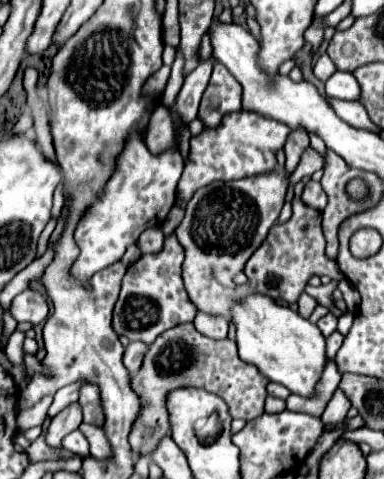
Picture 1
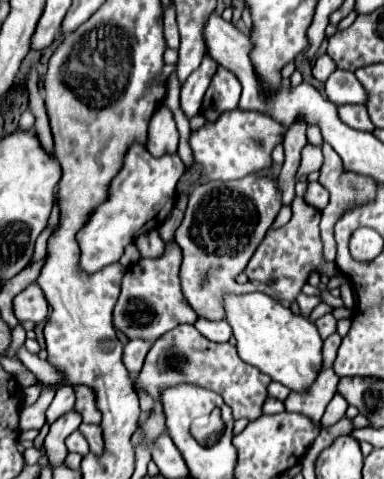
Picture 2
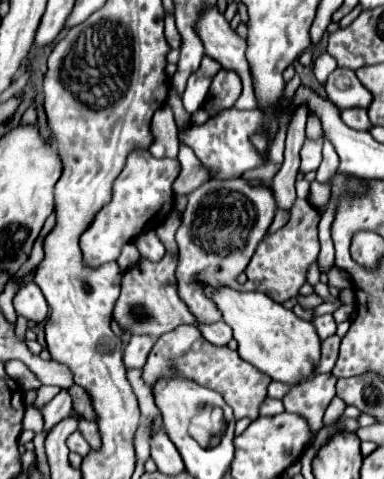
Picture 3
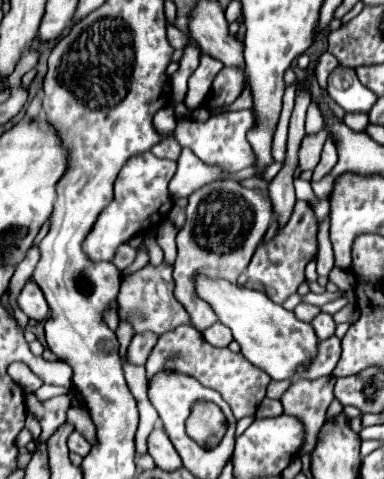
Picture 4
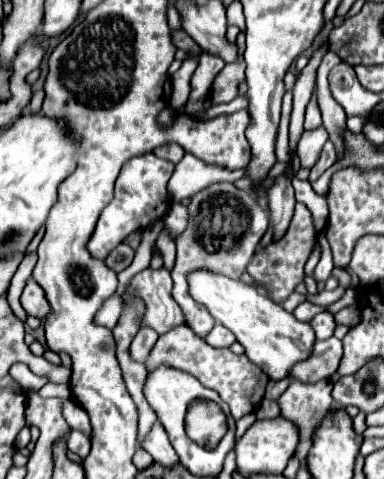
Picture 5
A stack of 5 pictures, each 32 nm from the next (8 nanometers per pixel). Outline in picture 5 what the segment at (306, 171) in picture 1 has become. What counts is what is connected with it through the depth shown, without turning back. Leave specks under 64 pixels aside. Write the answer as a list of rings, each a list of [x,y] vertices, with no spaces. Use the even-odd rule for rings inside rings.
[[[318,126],[314,130],[304,130],[296,151],[302,168],[312,168],[316,164],[326,140],[328,140],[328,132],[324,126]]]

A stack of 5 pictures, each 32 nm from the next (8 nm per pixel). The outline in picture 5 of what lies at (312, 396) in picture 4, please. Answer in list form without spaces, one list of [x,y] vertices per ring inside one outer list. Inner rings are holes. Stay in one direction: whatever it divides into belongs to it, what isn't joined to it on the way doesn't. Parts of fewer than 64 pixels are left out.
[[[292,380],[288,390],[278,398],[280,416],[292,420],[292,424],[296,424],[300,432],[300,440],[294,452],[298,460],[306,458],[312,446],[312,432],[332,404],[330,392],[332,392],[330,380],[320,380],[314,384],[302,384]]]

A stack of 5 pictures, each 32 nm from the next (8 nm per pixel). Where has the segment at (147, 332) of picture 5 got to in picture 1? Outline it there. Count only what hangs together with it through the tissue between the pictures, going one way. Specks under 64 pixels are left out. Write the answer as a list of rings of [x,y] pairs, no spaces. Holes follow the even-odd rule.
[[[130,342],[124,350],[124,366],[128,368],[130,374],[136,374],[142,366],[142,358],[148,350],[148,344],[140,344],[140,342]]]

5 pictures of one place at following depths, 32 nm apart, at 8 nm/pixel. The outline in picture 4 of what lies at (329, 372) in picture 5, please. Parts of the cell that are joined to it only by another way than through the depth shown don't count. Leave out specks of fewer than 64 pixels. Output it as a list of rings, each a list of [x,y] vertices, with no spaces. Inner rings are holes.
[[[336,336],[322,340],[318,344],[316,360],[312,360],[312,364],[308,364],[308,372],[300,372],[300,378],[316,380],[322,376],[330,376],[340,360],[340,352],[342,352],[342,348],[340,348],[340,340]]]

